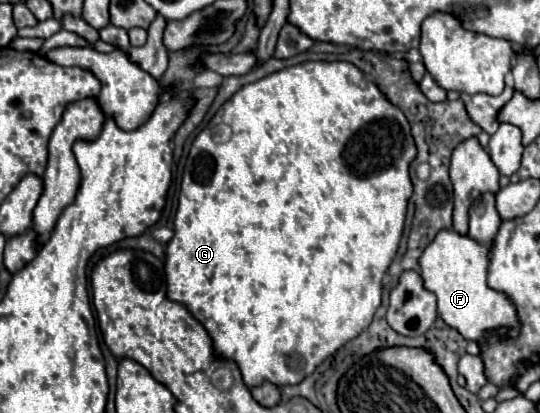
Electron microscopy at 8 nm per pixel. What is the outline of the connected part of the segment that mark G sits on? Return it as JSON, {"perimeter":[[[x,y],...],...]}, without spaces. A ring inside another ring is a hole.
{"perimeter":[[[302,62],[292,68],[278,70],[254,84],[242,86],[192,142],[180,184],[174,236],[166,244],[166,296],[184,304],[190,314],[208,330],[212,336],[214,358],[234,360],[248,388],[264,384],[264,380],[276,384],[278,388],[300,384],[328,356],[364,332],[380,306],[382,276],[396,256],[406,218],[406,204],[412,194],[410,162],[416,156],[416,146],[404,112],[390,104],[380,94],[376,84],[362,84],[362,80],[362,72],[350,62]],[[352,236],[362,236],[362,246],[354,244]]]}

